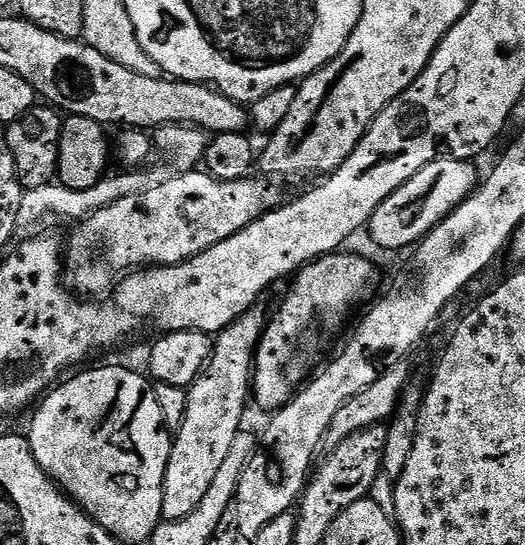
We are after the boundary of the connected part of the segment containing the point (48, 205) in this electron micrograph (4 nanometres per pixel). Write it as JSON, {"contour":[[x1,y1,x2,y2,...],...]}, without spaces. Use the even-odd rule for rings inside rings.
{"contour":[[162,126,160,129,154,130,153,133,154,146,156,150,158,147,163,153,164,161,161,165,136,170,132,172,135,174,127,177,119,175,113,178,111,178,112,176,104,177,95,187,83,190,67,188,60,183,30,189,24,192,21,197,19,215,17,216,18,230,23,233,36,230,39,227,38,223,49,215,82,221,94,214,95,211,109,207,123,198,131,195,145,195,148,191,153,191,161,186,167,179,177,177,179,174,192,173,204,162,210,140,210,134,204,129,194,128,191,130,186,126]]}

